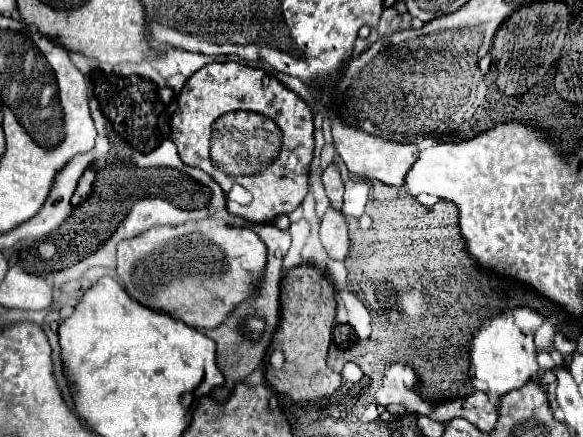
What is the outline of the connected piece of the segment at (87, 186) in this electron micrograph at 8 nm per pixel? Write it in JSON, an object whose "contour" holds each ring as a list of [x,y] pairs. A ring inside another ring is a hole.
{"contour":[[[89,168],[85,174],[83,174],[83,178],[79,180],[79,184],[77,184],[77,190],[75,190],[75,194],[73,194],[73,198],[77,200],[77,202],[81,202],[81,200],[85,200],[87,196],[89,196],[89,192],[91,192],[91,184],[93,184],[93,174],[91,174],[93,170]]]}

